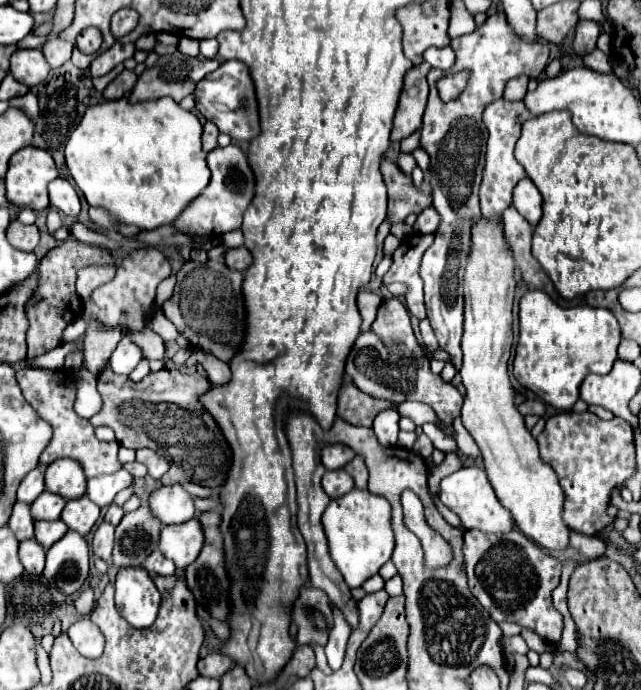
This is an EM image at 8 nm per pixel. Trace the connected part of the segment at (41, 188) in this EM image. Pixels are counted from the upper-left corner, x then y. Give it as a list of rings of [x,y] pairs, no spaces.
[[[26,147],[12,155],[6,173],[6,197],[18,207],[44,211],[50,207],[46,185],[58,177],[52,155],[38,147]]]

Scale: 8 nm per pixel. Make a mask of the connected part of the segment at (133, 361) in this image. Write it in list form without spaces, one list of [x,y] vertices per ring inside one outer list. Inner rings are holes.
[[[122,337],[122,341],[110,357],[110,369],[118,375],[130,375],[142,361],[142,357],[142,351],[138,351],[138,347],[128,337]]]

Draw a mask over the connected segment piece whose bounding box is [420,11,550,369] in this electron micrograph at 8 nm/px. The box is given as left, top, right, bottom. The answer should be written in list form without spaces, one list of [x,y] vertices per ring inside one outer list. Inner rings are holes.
[[[502,11],[492,13],[482,27],[476,31],[452,39],[450,47],[456,53],[456,63],[450,71],[432,69],[428,73],[430,97],[424,113],[424,125],[420,131],[420,147],[430,155],[430,167],[426,175],[430,177],[432,187],[432,207],[440,215],[440,225],[434,233],[434,243],[426,249],[420,265],[420,277],[424,281],[426,309],[430,325],[438,337],[438,343],[444,351],[450,353],[452,365],[460,369],[462,351],[462,321],[464,321],[464,269],[472,249],[472,227],[480,219],[478,189],[482,183],[482,171],[486,161],[486,139],[488,131],[482,121],[484,107],[502,97],[504,85],[508,79],[518,75],[528,75],[532,79],[540,77],[548,65],[550,51],[544,43],[528,45],[520,41],[508,27]],[[462,69],[470,71],[468,87],[460,93],[458,99],[444,103],[438,97],[436,81],[442,75],[458,73]]]

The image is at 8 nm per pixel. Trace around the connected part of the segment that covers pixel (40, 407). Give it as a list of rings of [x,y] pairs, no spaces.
[[[24,367],[16,373],[16,381],[22,389],[24,399],[34,407],[34,411],[52,425],[54,435],[48,447],[40,455],[42,465],[50,465],[52,461],[60,457],[72,457],[76,459],[82,467],[86,477],[96,477],[96,475],[108,475],[116,473],[122,469],[122,463],[118,461],[118,443],[102,443],[94,435],[94,427],[88,419],[82,419],[74,413],[74,399],[76,399],[76,383],[74,375],[66,369],[62,371],[50,371],[50,369],[40,369],[40,367]]]

